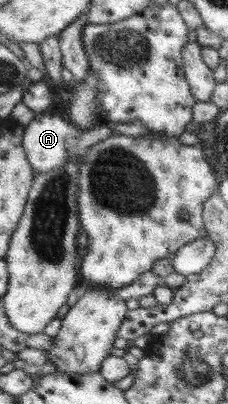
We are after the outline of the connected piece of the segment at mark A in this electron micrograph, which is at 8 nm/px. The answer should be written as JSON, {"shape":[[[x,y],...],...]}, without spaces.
{"shape":[[[51,111],[36,113],[25,129],[24,147],[36,174],[50,173],[56,168],[64,168],[71,159],[88,154],[88,150],[94,144],[103,142],[114,135],[108,122],[101,122],[89,131],[80,130],[71,121],[67,122]]]}

